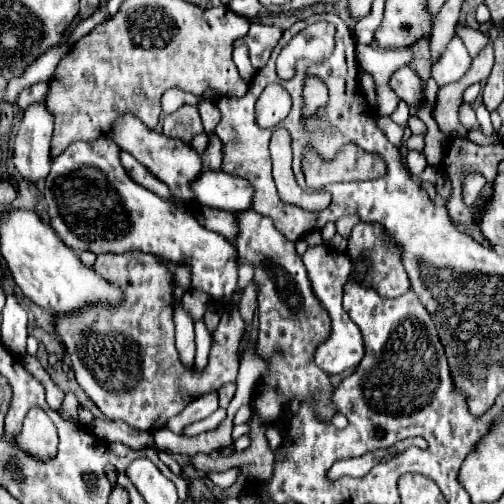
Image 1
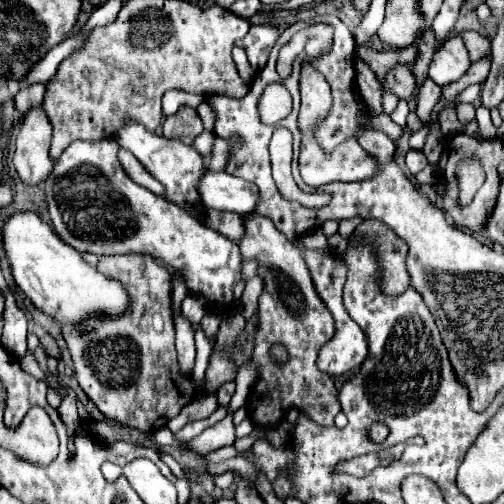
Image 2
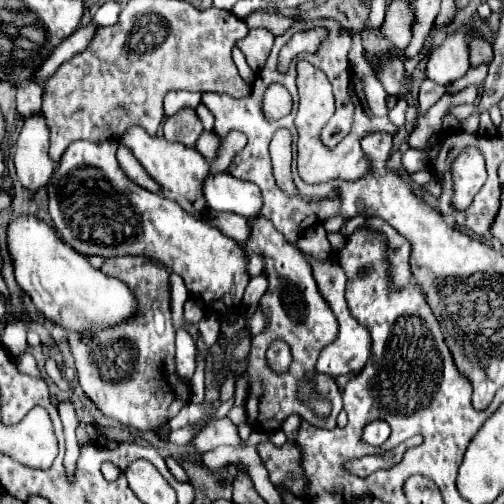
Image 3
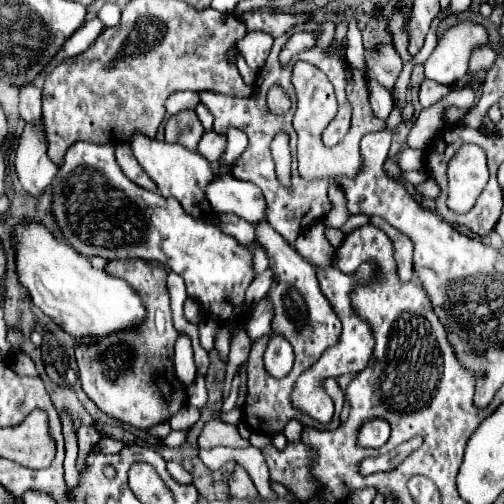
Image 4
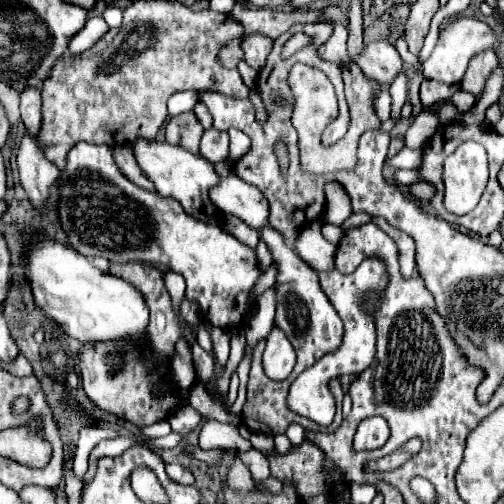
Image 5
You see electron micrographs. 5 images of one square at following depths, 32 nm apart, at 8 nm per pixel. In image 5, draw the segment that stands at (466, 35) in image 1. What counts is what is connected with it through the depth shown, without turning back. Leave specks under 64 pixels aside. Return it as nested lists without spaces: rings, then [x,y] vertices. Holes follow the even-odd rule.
[[[492,50],[476,54],[476,56],[472,58],[472,64],[470,64],[468,70],[466,70],[462,88],[478,96],[478,94],[482,92],[488,76],[492,74],[492,70],[494,70],[496,66],[498,66],[498,58],[496,58],[496,54],[494,54]]]

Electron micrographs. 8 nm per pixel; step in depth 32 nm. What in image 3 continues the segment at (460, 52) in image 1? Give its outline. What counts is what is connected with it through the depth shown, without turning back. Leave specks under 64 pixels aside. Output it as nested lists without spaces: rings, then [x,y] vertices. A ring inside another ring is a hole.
[[[450,32],[444,42],[432,52],[426,76],[434,82],[454,82],[464,76],[464,72],[470,68],[468,62],[468,44],[466,44],[466,32]]]

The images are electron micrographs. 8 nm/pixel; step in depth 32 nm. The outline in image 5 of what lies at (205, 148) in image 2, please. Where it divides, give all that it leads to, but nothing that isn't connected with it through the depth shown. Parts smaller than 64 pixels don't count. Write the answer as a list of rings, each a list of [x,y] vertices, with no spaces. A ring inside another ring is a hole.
[[[204,130],[204,136],[200,140],[200,154],[216,164],[216,162],[226,162],[228,156],[228,134],[218,132],[218,130]]]

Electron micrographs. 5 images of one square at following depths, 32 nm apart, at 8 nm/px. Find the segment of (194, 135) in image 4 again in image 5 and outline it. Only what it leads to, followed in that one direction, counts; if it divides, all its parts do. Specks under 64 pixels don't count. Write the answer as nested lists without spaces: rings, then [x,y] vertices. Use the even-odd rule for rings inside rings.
[[[182,112],[178,116],[172,116],[168,126],[166,126],[166,142],[168,144],[180,144],[182,148],[198,154],[198,142],[202,138],[202,124],[198,122],[196,114]]]

